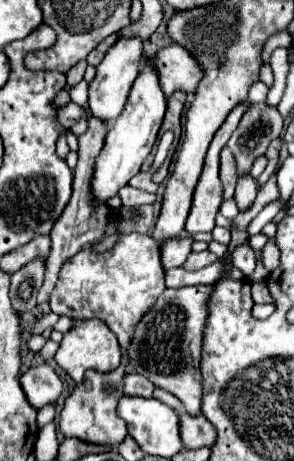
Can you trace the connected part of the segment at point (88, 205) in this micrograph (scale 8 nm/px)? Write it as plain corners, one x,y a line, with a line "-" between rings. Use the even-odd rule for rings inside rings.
92,116
88,120
88,132
78,138
80,150
78,150
78,166
76,166
74,182
72,182
72,198
66,204
62,216
56,220
56,224
54,224
54,228
50,232
52,250
50,250
50,256
48,256
48,262
46,262
46,280
44,280
42,288
38,290
38,304
46,302
50,298
50,292
58,282
58,272
66,264
66,260
70,260
76,252
80,252
84,248
84,244
94,244
104,236
110,208
106,204
94,200
92,190
90,190
90,182
92,182
92,174
94,174
94,162
96,162
96,158
98,158
98,154
100,154
100,150
104,146
106,132
108,132
108,124
104,120

